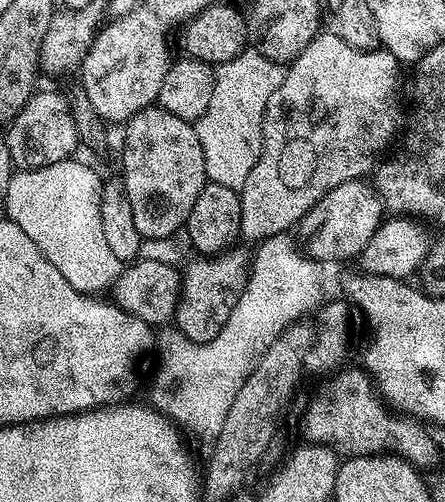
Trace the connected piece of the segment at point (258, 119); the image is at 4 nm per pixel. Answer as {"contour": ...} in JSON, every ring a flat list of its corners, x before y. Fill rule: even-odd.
{"contour":[[246,49,238,57,215,68,214,94,210,109,195,120,198,141,202,141,202,157,206,157,209,180,218,185,243,188,250,169,264,151,264,114,270,97,282,85,285,68,262,53]]}

